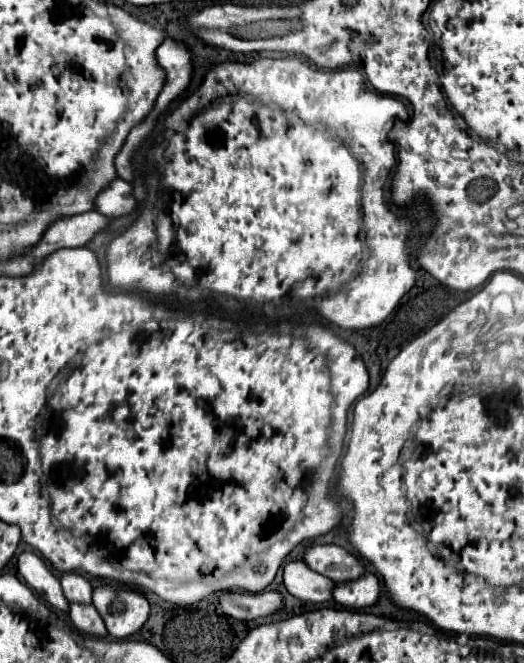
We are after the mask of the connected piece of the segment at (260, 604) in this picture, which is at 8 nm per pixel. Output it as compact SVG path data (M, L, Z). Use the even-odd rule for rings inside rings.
M278 591L262 593L222 593L220 607L224 615L238 621L254 621L258 617L274 615L282 609L284 597Z

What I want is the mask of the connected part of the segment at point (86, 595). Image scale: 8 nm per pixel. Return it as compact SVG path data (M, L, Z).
M64 573L60 577L60 583L64 589L64 597L70 603L82 603L82 605L92 603L92 587L80 573Z

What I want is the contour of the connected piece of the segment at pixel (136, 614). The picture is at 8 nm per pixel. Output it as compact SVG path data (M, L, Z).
M112 587L94 589L94 607L114 639L126 639L140 631L150 613L150 605L142 593L116 591Z

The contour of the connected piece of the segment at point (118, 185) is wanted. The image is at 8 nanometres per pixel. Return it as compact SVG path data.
M116 179L96 197L96 211L106 217L122 217L136 209L136 199L132 195L132 183Z

